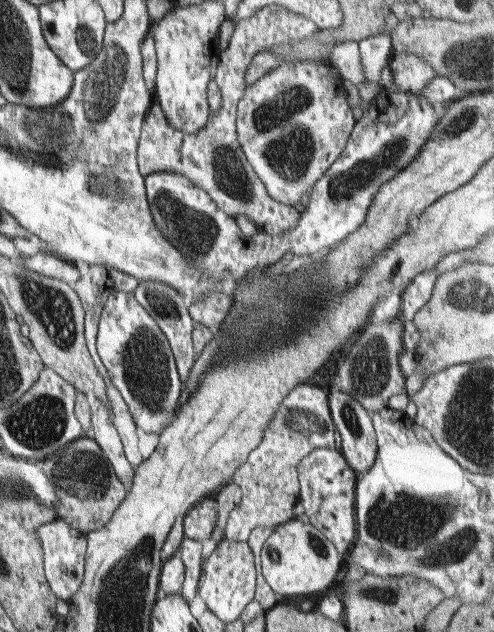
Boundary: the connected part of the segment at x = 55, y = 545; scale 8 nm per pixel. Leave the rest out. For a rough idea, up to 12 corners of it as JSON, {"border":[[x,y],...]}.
{"border":[[59,518],[36,530],[57,598],[82,585],[88,535]]}

